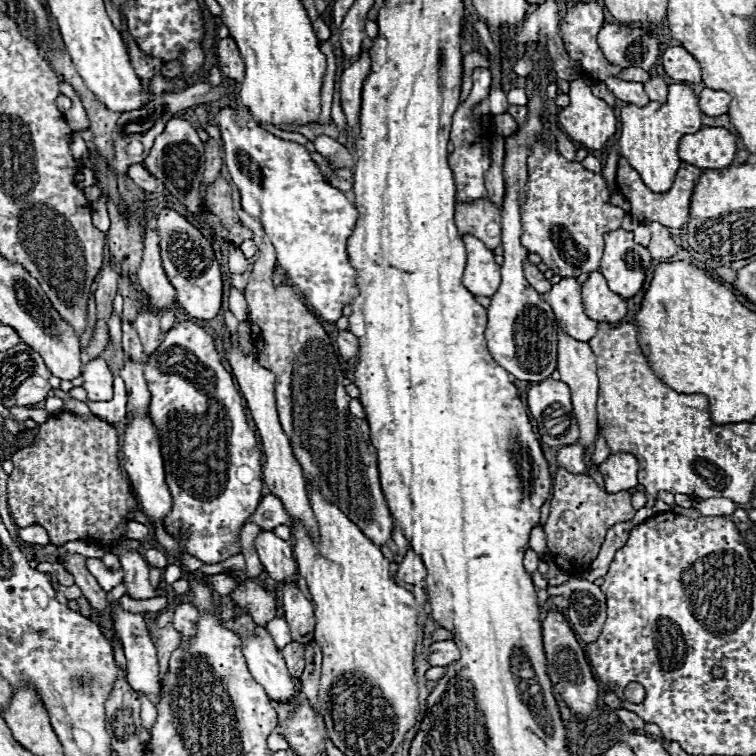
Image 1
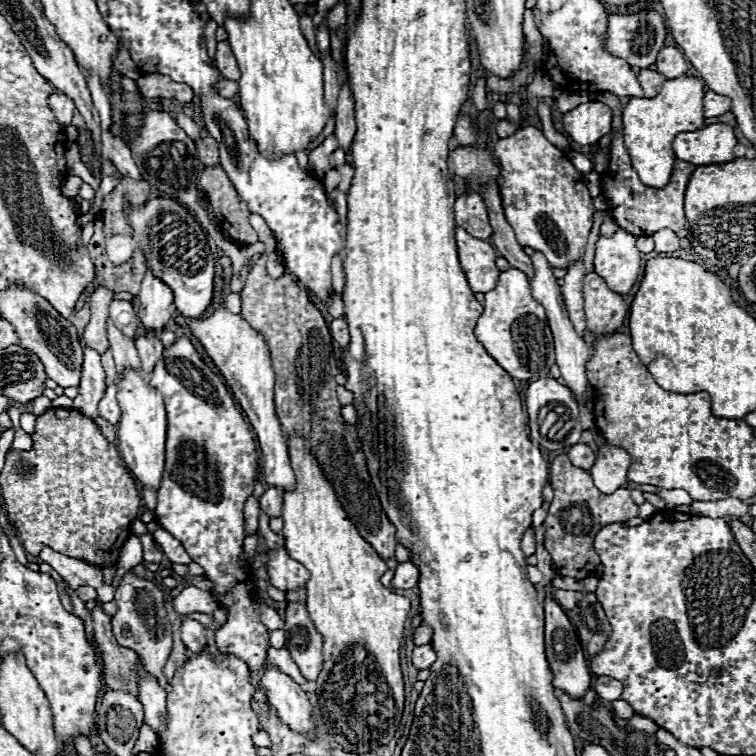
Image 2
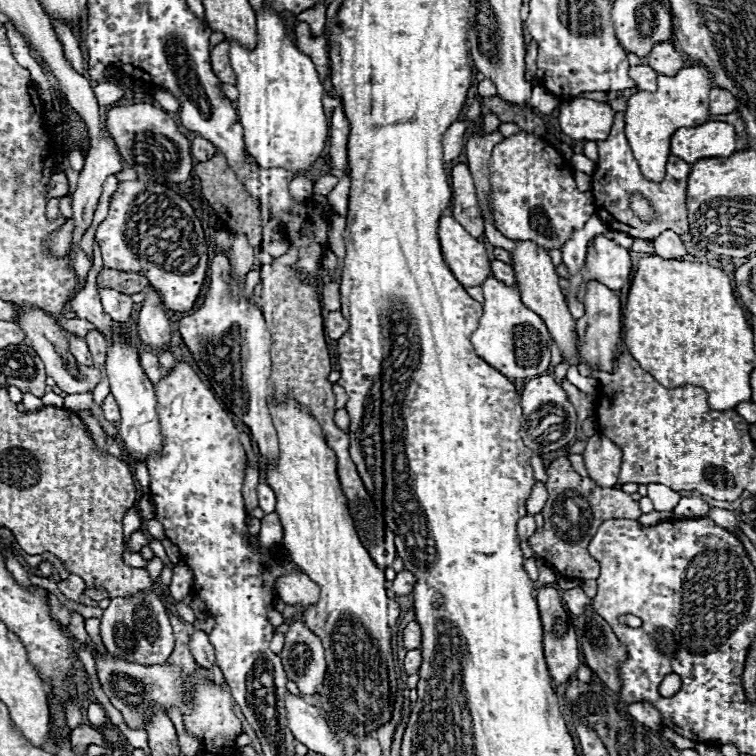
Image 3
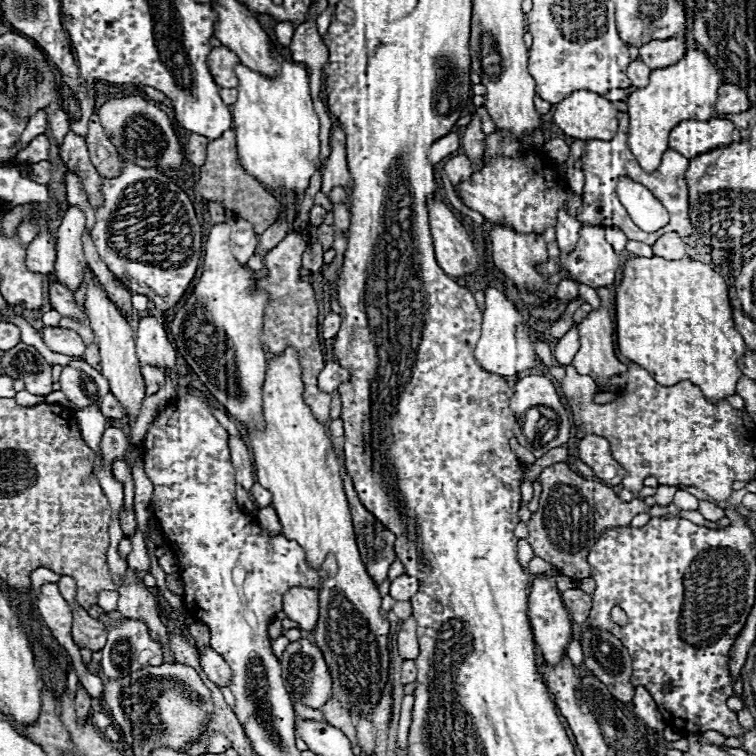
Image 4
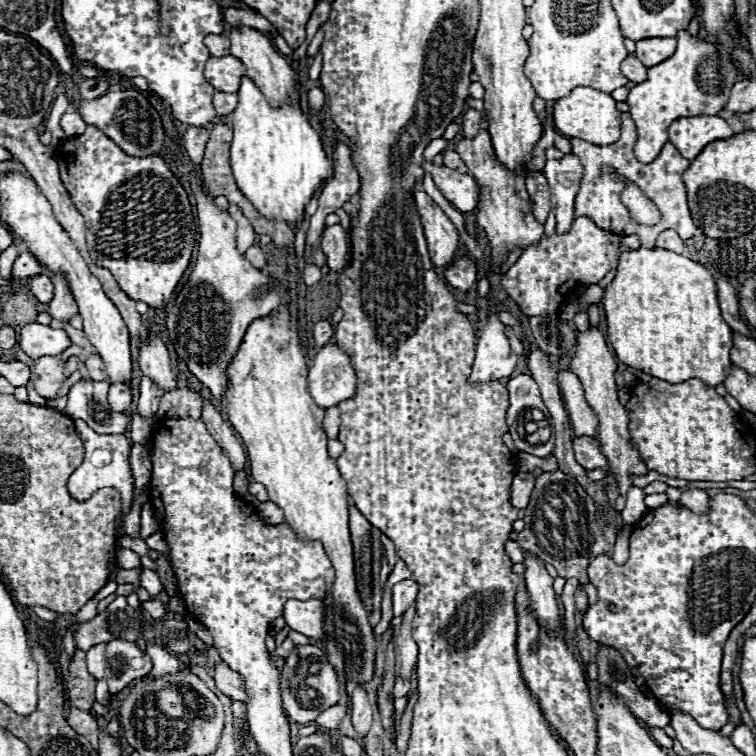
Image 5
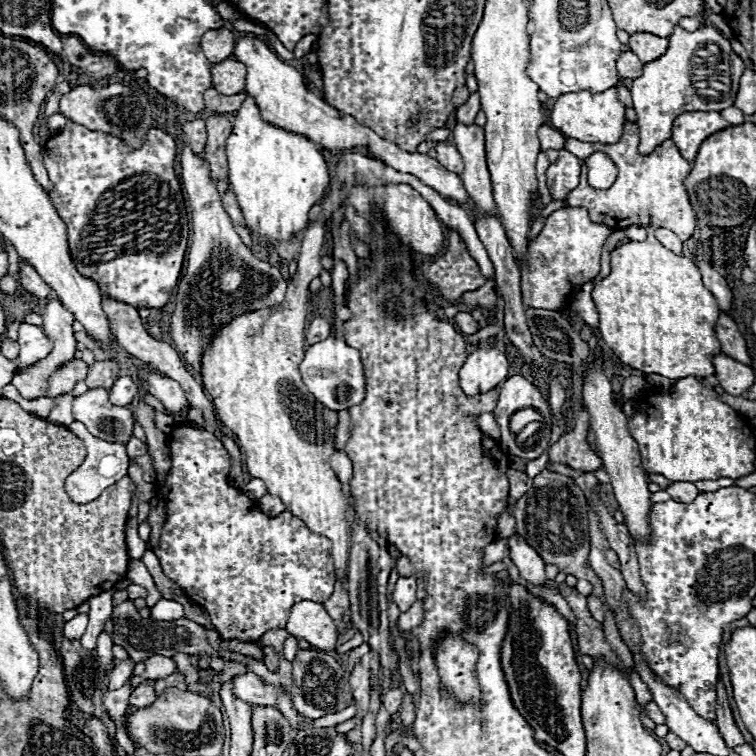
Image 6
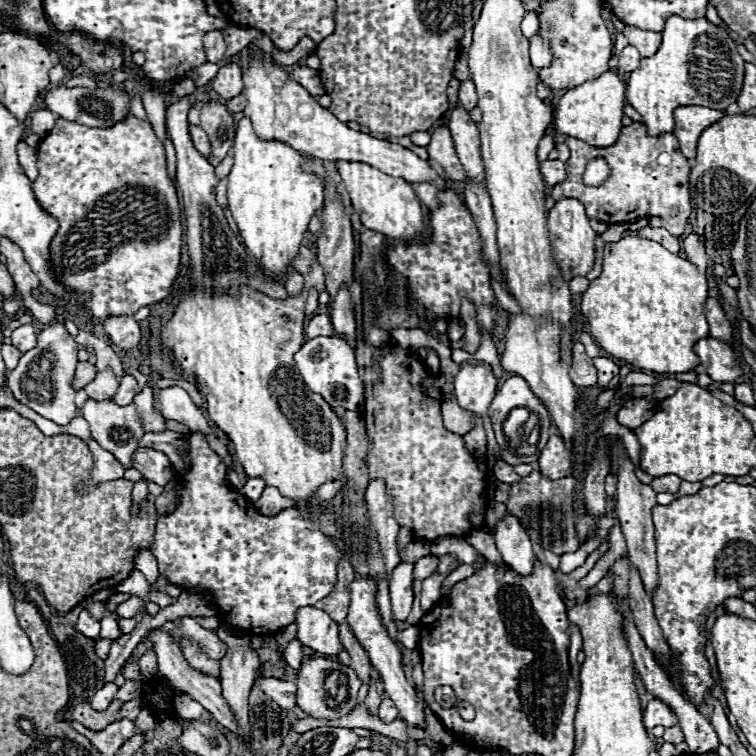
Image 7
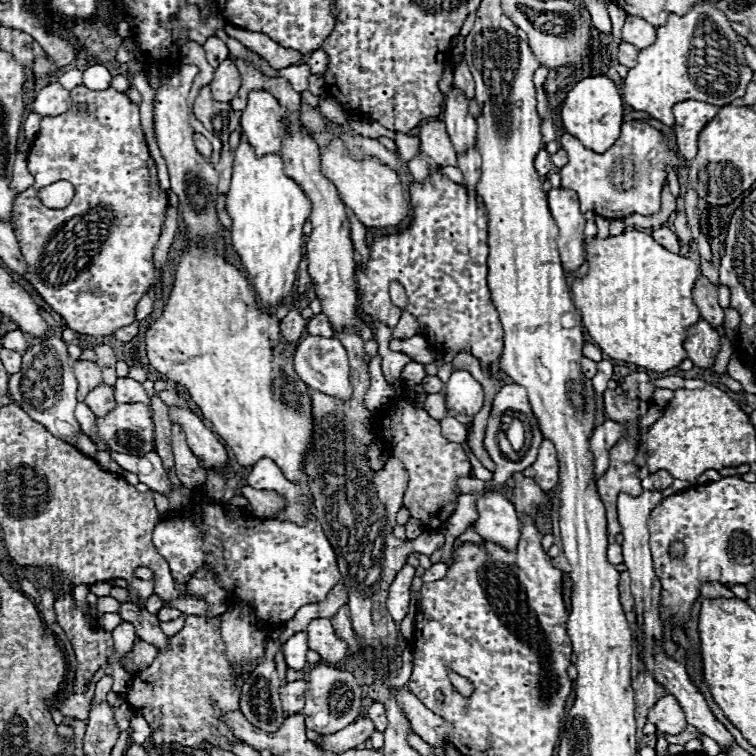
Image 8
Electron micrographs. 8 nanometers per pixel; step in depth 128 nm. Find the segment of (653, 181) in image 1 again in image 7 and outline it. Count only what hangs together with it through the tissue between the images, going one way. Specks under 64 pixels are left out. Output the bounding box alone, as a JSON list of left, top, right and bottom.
[626,16,744,136]

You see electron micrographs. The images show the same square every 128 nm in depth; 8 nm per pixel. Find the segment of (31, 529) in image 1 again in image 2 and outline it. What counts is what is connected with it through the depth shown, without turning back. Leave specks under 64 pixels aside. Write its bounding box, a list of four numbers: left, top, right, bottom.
[39,546,114,604]

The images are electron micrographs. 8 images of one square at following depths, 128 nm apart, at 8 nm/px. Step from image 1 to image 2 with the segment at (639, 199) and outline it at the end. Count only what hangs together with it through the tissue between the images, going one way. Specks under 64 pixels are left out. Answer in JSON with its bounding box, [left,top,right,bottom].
[600,130,696,236]

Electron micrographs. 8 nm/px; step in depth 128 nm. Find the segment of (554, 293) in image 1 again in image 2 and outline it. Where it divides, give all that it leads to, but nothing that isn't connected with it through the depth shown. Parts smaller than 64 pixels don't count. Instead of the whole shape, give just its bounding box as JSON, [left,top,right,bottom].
[562,260,586,336]

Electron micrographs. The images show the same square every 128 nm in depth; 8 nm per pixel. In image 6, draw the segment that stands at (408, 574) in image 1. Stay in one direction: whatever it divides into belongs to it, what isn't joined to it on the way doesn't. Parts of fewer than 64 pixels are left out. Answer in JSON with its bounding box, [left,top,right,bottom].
[392,576,416,612]

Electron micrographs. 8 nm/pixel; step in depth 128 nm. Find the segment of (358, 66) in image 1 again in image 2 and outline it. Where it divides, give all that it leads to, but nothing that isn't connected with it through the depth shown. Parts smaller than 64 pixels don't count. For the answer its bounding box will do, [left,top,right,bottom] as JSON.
[334,82,356,152]

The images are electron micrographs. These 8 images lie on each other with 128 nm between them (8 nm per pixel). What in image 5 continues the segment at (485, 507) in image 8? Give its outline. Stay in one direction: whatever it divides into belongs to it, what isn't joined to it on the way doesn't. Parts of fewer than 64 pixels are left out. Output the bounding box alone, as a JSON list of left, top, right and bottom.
[524,552,562,632]

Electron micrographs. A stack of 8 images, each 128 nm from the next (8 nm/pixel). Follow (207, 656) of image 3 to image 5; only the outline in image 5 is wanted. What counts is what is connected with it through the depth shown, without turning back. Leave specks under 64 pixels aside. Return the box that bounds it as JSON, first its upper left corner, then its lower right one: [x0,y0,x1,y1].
[212,662,248,702]

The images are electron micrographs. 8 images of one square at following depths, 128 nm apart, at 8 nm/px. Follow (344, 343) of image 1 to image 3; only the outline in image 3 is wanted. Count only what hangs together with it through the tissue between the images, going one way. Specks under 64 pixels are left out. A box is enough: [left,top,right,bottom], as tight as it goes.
[324,312,348,340]

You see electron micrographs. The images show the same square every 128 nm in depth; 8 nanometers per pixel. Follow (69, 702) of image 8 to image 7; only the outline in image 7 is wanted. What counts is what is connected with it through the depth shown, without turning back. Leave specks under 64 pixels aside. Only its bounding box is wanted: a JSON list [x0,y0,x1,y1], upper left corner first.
[72,700,122,730]

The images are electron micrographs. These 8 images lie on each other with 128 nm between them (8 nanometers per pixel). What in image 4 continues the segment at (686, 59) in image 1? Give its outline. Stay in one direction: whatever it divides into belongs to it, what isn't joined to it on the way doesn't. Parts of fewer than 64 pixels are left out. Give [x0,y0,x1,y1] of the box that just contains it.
[640,38,686,70]

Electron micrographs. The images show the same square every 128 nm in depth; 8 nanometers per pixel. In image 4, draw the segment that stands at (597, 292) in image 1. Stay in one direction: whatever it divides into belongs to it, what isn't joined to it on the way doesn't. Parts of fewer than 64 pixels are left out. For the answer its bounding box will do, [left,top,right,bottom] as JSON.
[572,288,627,392]

